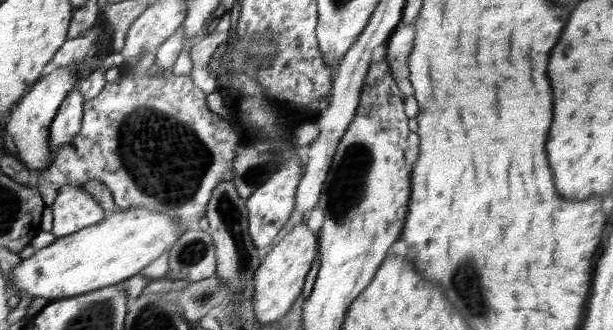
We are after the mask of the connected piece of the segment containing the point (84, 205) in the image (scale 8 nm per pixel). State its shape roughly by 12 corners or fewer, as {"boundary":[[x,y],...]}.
{"boundary":[[81,186],[60,189],[51,208],[57,238],[106,218],[101,202]]}

